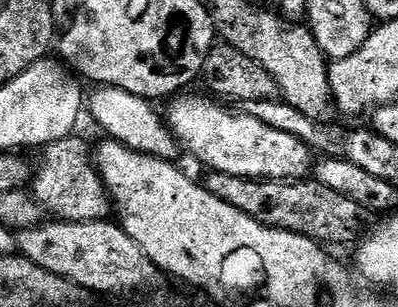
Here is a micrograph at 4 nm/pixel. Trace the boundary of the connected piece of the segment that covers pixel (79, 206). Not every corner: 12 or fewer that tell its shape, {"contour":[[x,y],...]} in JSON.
{"contour":[[79,135],[46,145],[30,192],[62,221],[107,221],[110,198]]}

